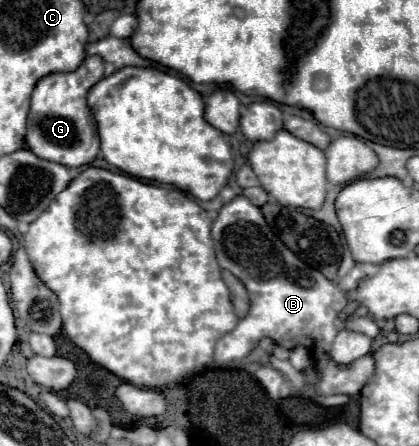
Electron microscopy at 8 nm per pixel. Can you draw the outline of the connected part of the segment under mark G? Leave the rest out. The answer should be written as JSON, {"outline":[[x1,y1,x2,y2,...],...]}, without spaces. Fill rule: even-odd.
{"outline":[[88,56,74,72,54,72,36,84,32,92,26,134,26,144,36,156,64,164,68,168,86,166,98,156,100,138,96,132,96,120,86,104,86,94,102,78,104,60,100,56]]}

